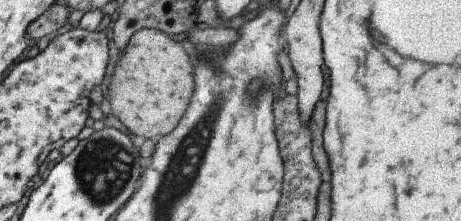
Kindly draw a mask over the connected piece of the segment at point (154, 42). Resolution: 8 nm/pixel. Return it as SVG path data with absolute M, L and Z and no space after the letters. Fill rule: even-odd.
M158 27L141 28L127 41L124 52L116 60L109 94L113 115L135 135L153 139L157 135L171 133L183 117L189 97L193 93L191 57L174 41L167 30ZM153 103L153 111L151 111ZM159 109L159 111L155 111ZM139 129L151 129L155 133L137 133Z

